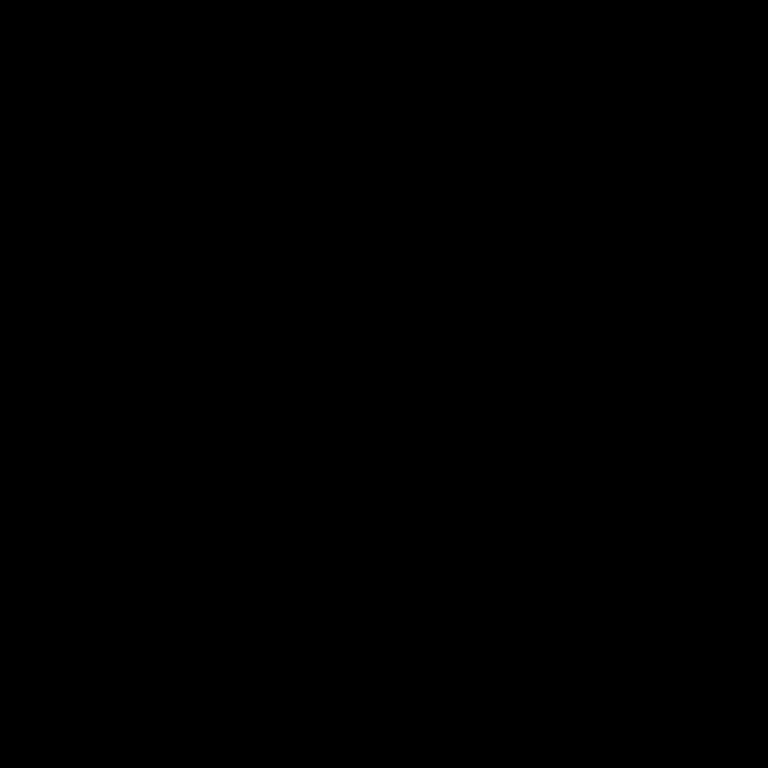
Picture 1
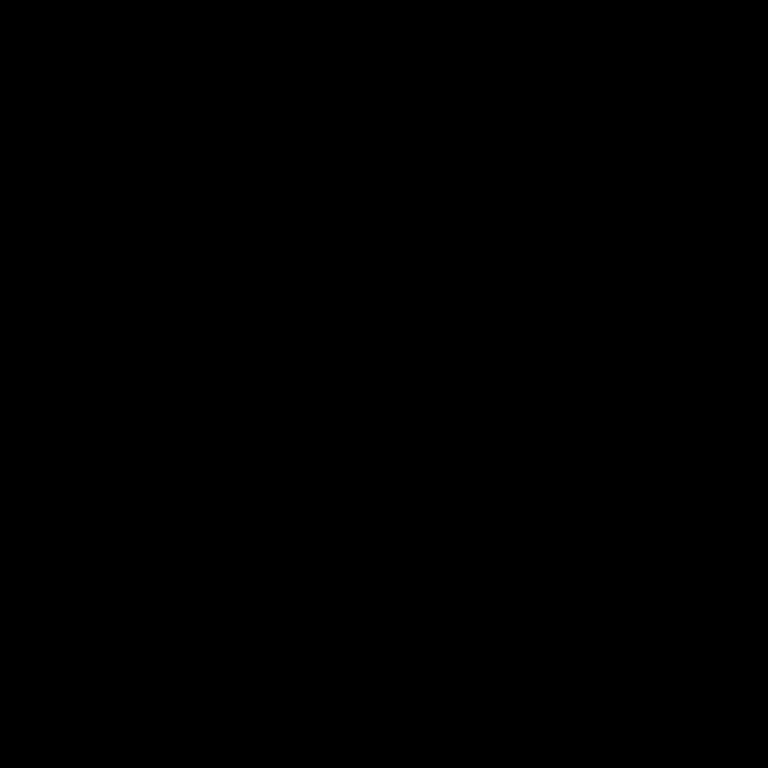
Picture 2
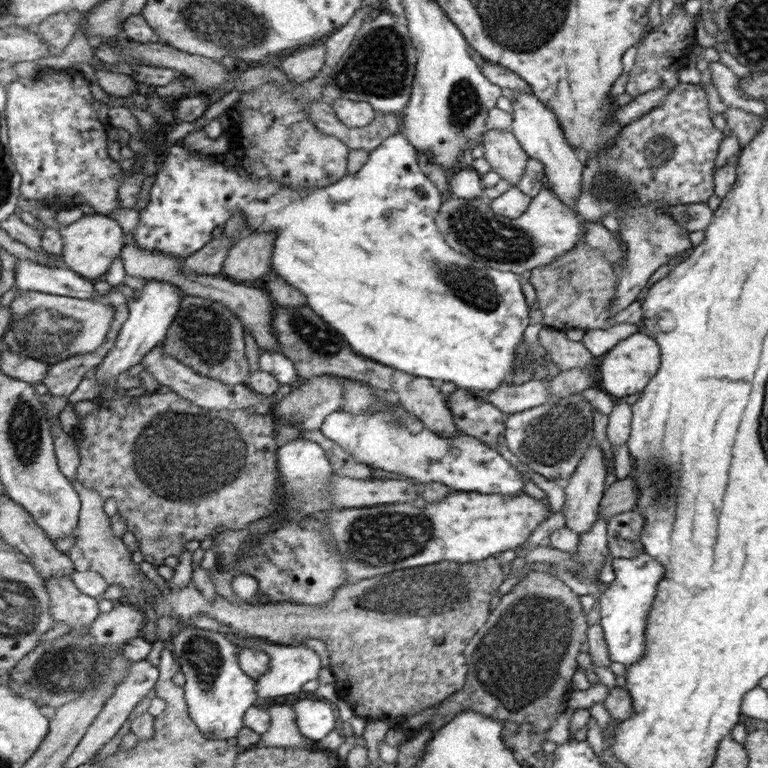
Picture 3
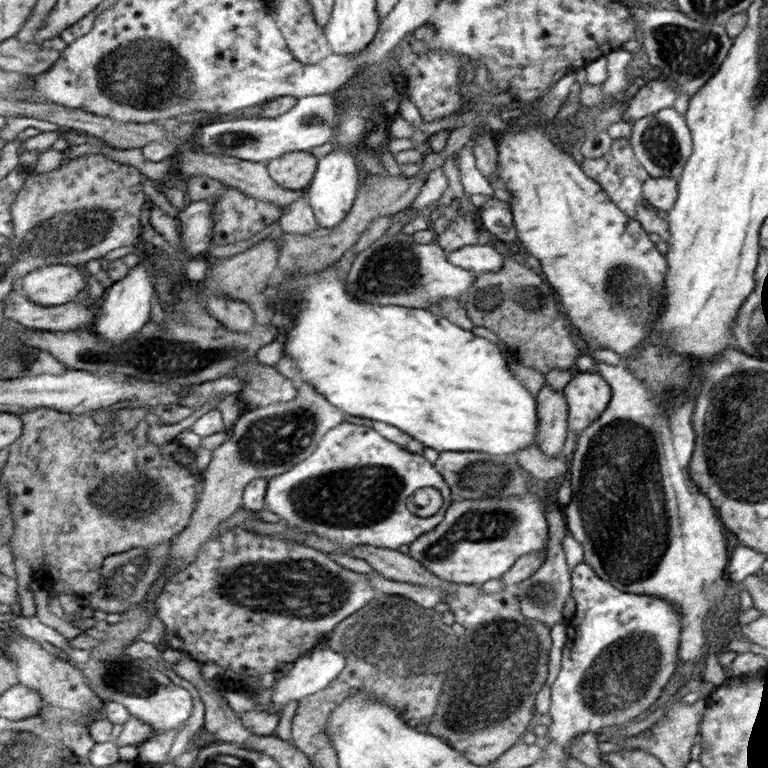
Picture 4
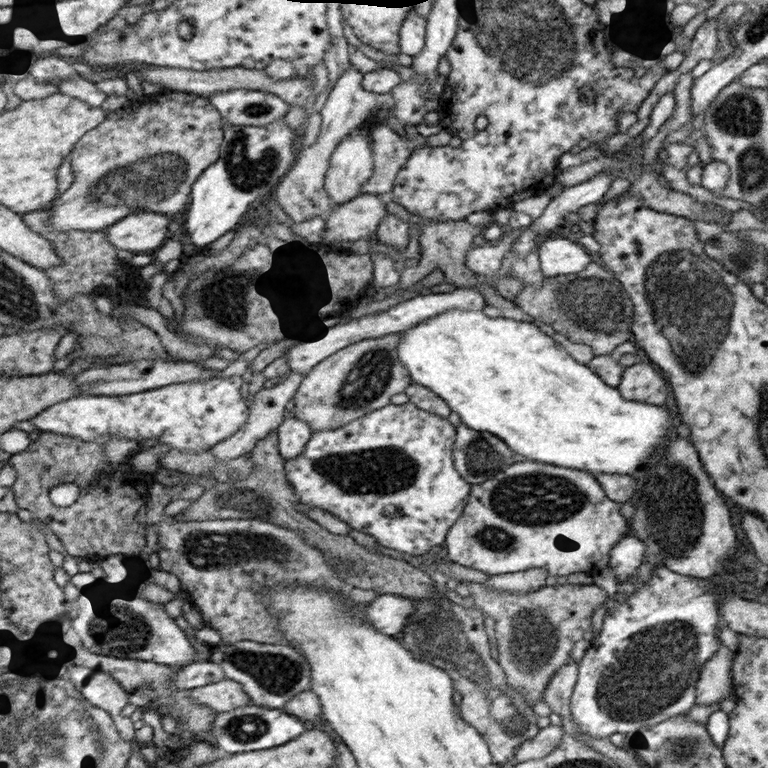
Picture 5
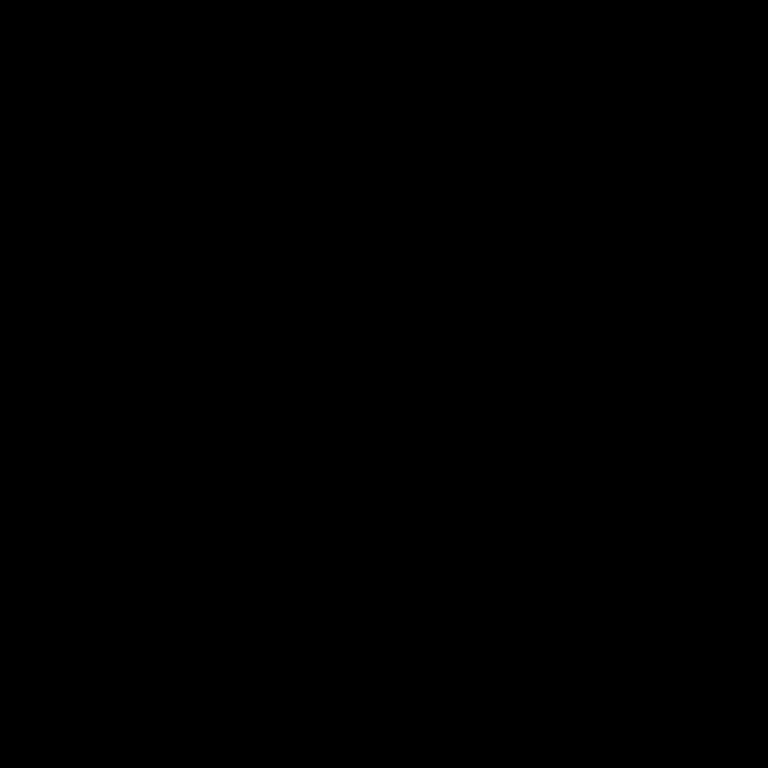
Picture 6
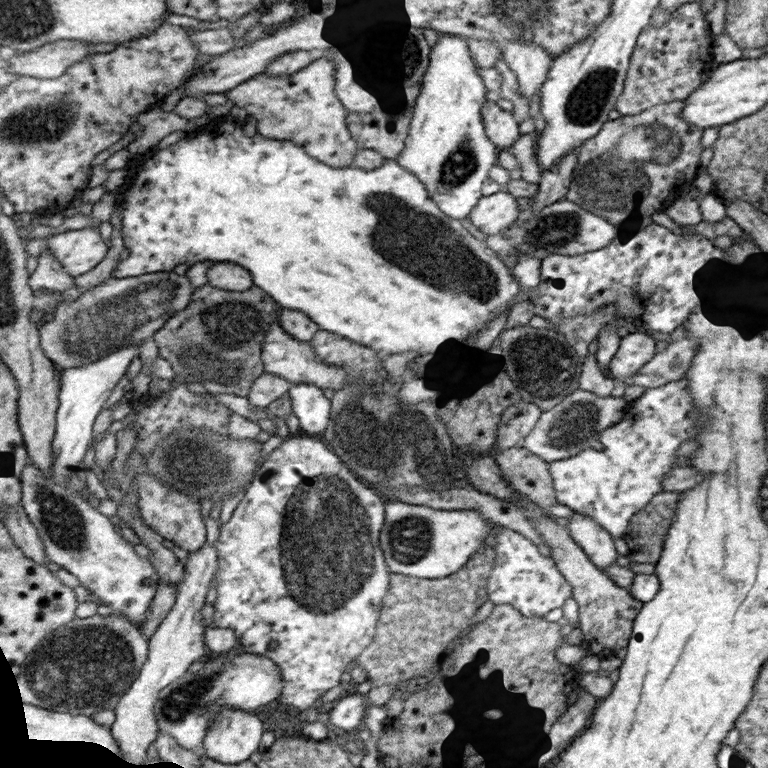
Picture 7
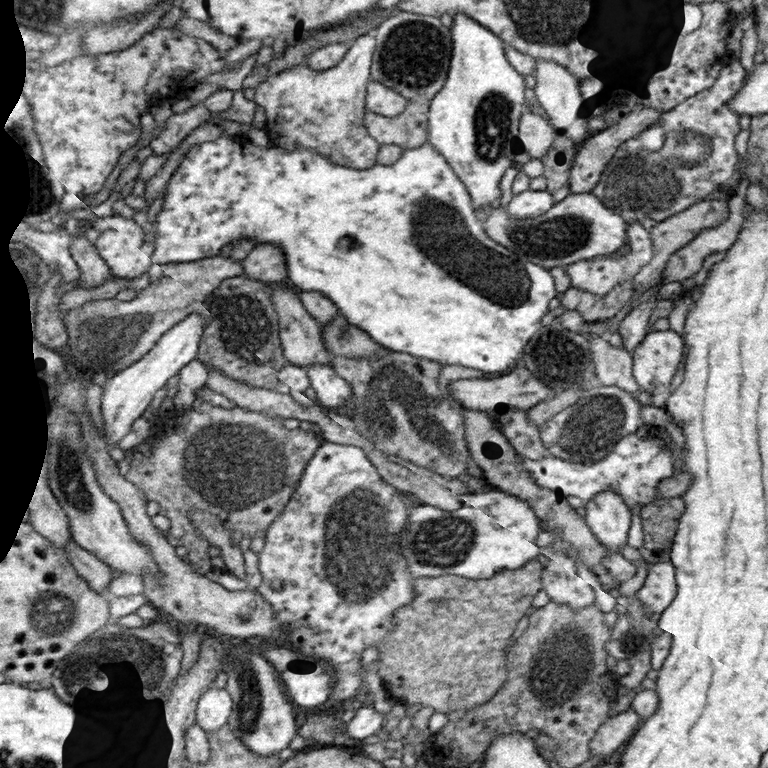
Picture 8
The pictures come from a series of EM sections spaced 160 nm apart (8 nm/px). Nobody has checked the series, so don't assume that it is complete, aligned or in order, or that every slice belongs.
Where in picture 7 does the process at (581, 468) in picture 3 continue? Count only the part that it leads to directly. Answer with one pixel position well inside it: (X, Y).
(597, 544)

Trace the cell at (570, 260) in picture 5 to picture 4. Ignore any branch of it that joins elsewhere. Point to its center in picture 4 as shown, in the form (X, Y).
(476, 259)

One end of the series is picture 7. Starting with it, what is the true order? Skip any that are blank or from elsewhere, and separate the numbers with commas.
7, 8, 3, 4, 5

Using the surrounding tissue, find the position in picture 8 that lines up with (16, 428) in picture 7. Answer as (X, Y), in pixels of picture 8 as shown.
(57, 431)

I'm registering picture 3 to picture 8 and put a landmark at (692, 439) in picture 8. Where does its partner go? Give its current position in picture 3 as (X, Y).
(666, 441)

